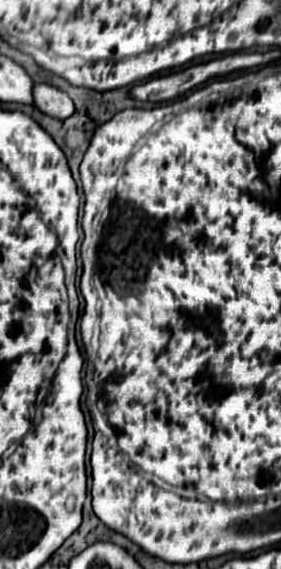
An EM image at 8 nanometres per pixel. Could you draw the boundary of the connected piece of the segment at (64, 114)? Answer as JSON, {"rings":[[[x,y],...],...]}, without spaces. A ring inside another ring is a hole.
{"rings":[[[36,84],[34,86],[34,104],[40,112],[44,112],[52,118],[58,118],[58,120],[70,118],[76,110],[72,98],[64,90],[50,86],[50,84]]]}

